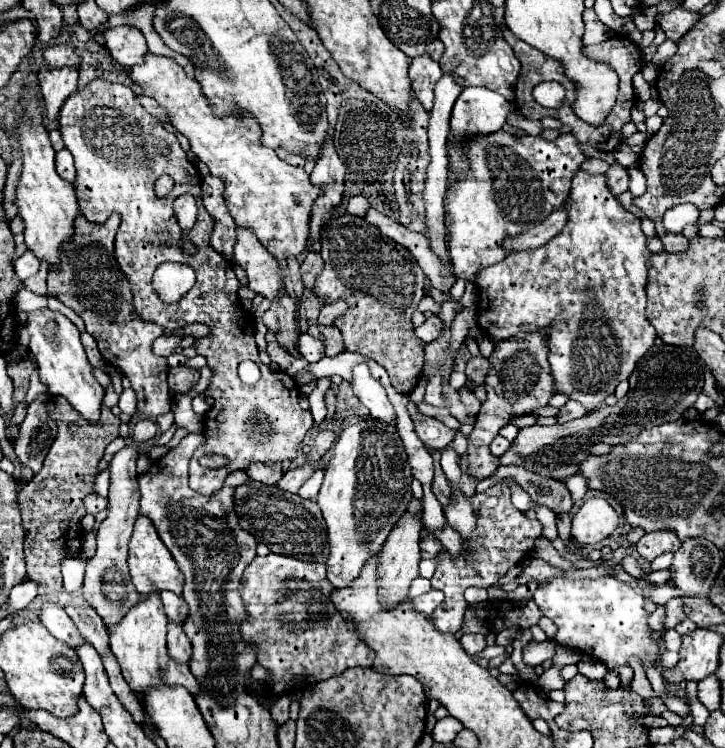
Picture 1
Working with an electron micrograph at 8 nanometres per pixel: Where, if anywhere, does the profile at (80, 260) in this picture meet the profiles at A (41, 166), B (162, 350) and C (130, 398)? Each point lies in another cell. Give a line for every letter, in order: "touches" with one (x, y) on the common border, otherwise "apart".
A: touches (65, 243)
B: touches (153, 351)
C: touches (136, 398)

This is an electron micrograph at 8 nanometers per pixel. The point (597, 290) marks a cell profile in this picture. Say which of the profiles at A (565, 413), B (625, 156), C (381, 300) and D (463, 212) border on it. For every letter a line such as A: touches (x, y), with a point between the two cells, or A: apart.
A: touches (580, 403)
B: apart
C: apart
D: touches (490, 265)

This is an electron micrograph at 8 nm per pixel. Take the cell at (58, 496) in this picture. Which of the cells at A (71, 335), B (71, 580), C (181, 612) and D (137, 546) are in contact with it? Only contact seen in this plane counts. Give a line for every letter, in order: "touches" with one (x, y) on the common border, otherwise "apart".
A: touches (77, 410)
B: touches (61, 570)
C: apart
D: apart

